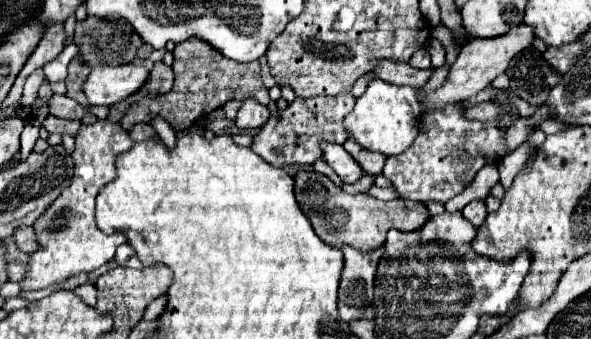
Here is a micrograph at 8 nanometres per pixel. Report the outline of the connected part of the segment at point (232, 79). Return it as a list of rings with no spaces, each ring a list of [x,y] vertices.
[[[188,38],[180,44],[176,44],[172,68],[176,74],[172,90],[166,94],[158,94],[150,100],[132,104],[120,120],[120,126],[124,126],[124,130],[130,130],[136,122],[150,122],[152,116],[156,116],[156,114],[160,114],[166,122],[170,122],[174,130],[184,130],[184,128],[194,126],[206,114],[222,108],[230,100],[244,100],[248,96],[254,96],[262,104],[270,102],[268,90],[262,84],[258,60],[246,62],[246,64],[230,60],[230,58],[222,56],[208,42],[202,42],[200,38]]]

